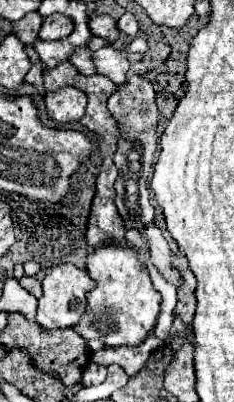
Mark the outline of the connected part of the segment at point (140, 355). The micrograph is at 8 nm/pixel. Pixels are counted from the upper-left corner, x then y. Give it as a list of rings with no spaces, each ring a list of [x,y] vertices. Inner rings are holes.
[[[150,335],[146,341],[142,341],[136,347],[104,347],[96,353],[92,353],[92,361],[98,365],[120,365],[128,375],[136,375],[144,363],[150,359],[152,351],[162,347],[164,341],[156,335]]]

